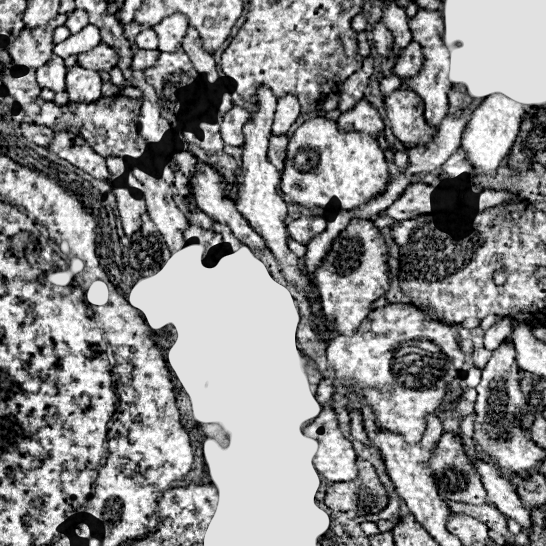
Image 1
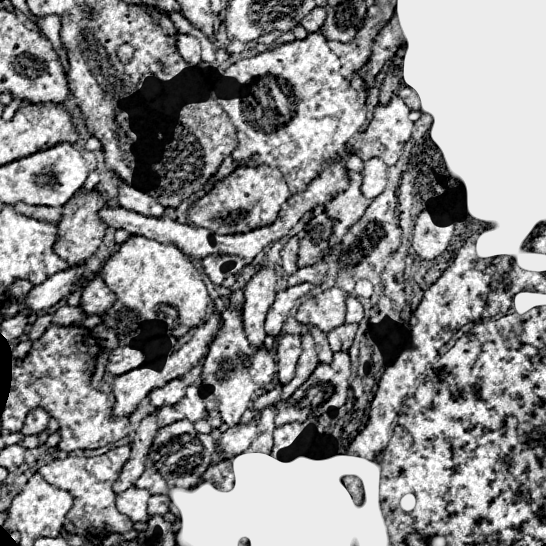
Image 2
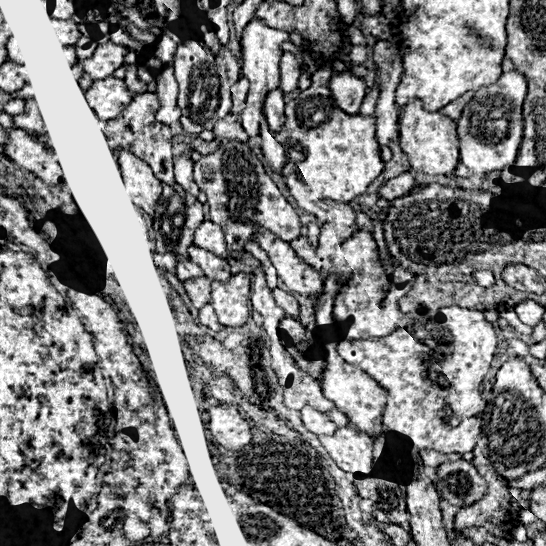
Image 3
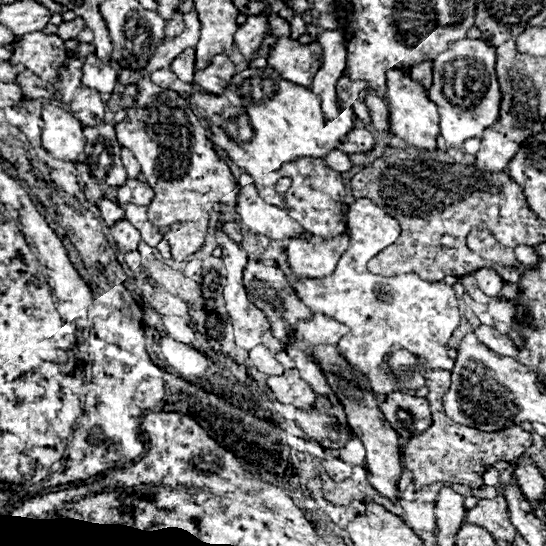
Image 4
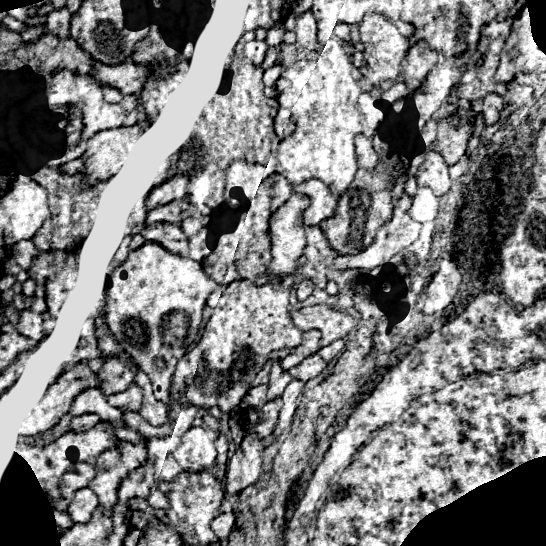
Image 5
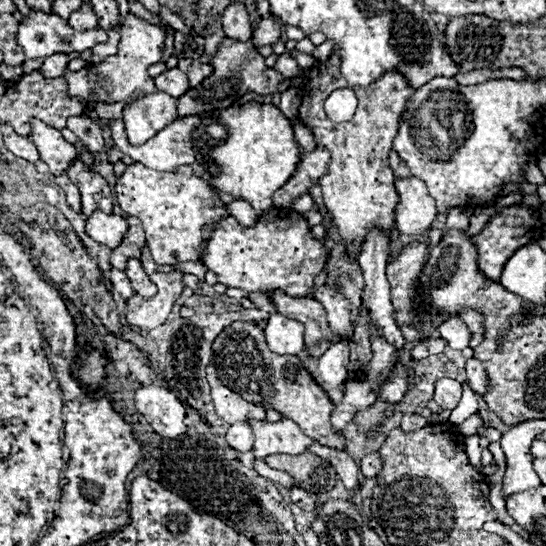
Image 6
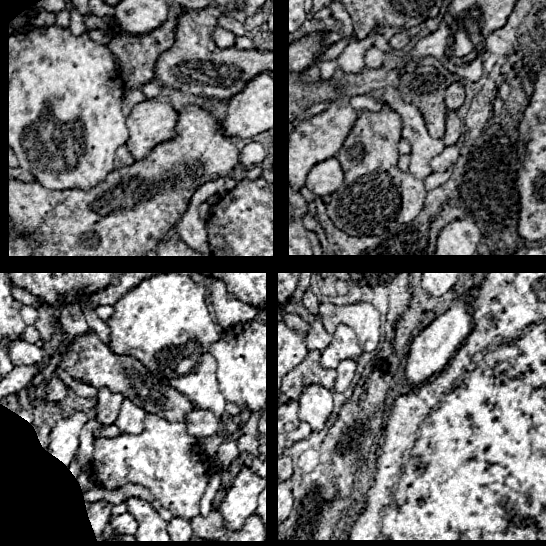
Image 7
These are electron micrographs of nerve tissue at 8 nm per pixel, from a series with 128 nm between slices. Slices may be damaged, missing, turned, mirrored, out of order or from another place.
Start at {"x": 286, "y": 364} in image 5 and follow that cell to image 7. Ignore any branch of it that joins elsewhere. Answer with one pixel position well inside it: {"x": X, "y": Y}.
{"x": 346, "y": 344}

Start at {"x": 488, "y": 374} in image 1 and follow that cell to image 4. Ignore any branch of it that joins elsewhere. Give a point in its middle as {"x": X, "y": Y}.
{"x": 489, "y": 392}

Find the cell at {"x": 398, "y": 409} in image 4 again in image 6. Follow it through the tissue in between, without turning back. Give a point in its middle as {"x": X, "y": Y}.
{"x": 371, "y": 465}

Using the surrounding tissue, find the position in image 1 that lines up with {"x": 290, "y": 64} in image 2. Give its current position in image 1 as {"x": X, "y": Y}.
{"x": 436, "y": 405}

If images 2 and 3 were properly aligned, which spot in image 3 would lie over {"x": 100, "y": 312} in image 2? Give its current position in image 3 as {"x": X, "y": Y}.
{"x": 339, "y": 94}

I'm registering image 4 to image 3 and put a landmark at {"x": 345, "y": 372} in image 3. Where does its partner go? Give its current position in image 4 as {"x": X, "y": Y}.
{"x": 301, "y": 308}

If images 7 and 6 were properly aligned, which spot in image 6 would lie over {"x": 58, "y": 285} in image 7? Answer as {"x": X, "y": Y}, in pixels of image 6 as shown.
{"x": 321, "y": 78}

